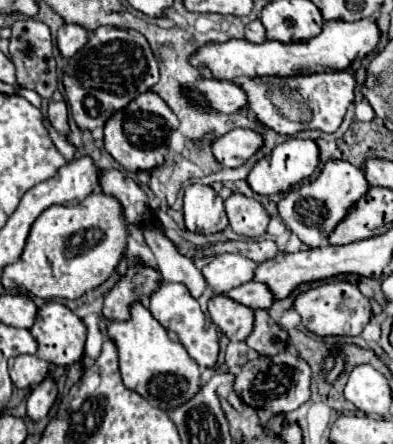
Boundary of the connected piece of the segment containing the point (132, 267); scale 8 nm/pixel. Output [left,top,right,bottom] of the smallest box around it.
[101,262,161,320]

